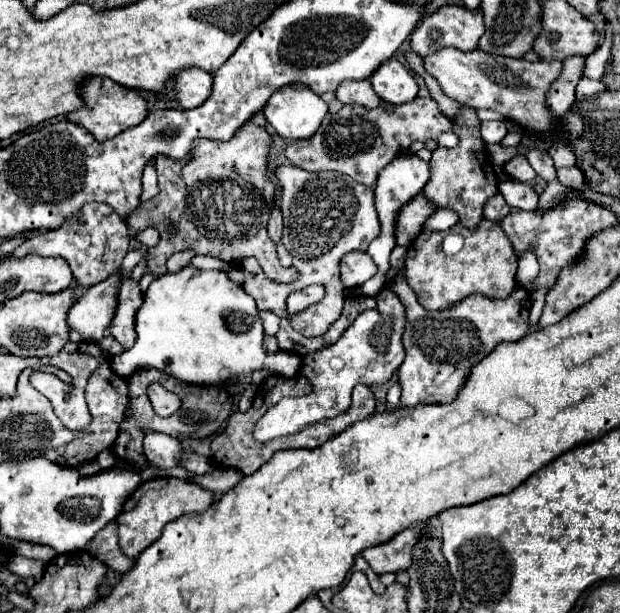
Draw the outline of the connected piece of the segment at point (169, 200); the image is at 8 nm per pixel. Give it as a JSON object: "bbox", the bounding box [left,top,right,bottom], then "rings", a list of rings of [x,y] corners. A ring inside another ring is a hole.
{"bbox":[125,122,297,282],"rings":[[[245,122],[227,142],[197,138],[193,142],[191,156],[183,160],[171,160],[167,156],[155,158],[159,194],[143,202],[125,220],[135,232],[141,232],[149,226],[159,232],[159,242],[145,252],[147,268],[155,276],[165,274],[165,262],[169,256],[181,250],[193,250],[197,254],[209,254],[225,262],[253,256],[259,260],[269,280],[293,282],[297,278],[295,268],[283,268],[279,264],[275,244],[271,244],[271,238],[267,236],[269,214],[275,206],[275,184],[265,176],[269,148],[271,136],[267,130],[255,126],[253,122]],[[167,220],[173,220],[177,228],[169,236],[165,236]]]}

